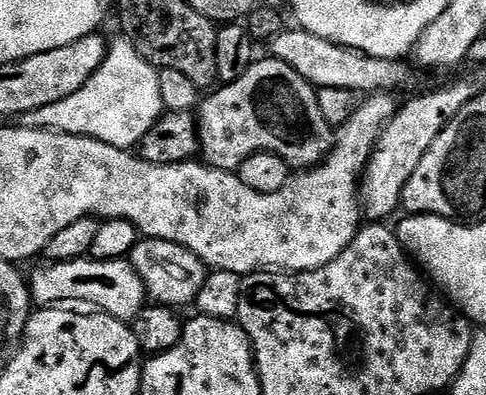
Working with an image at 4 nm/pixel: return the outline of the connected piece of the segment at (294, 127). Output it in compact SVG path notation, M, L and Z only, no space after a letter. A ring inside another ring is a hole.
M255 59L252 67L240 78L236 78L236 82L222 84L207 96L210 97L207 100L205 97L197 109L196 119L200 156L212 168L233 169L234 148L239 148L246 158L267 152L291 165L294 163L302 164L298 166L317 166L330 155L336 143L335 129L331 128L328 122L324 122L324 113L320 111L318 93L314 85L296 74L296 70L292 70L292 66L288 66L283 60Z

